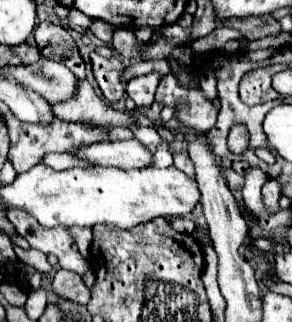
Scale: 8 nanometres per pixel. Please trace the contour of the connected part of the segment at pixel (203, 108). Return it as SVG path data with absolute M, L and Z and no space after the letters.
M174 75L160 79L156 101L164 107L174 107L174 119L198 133L206 133L216 123L218 105L208 101L200 89L194 89L190 93L182 89Z

